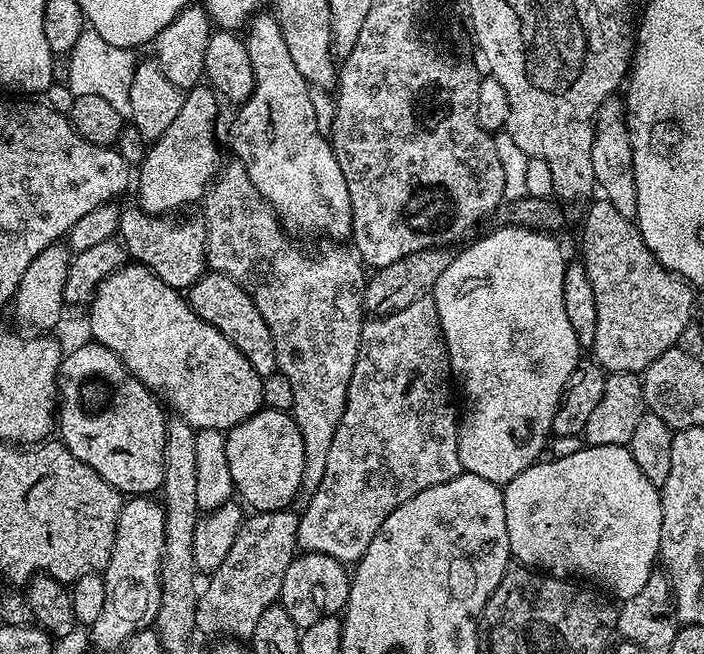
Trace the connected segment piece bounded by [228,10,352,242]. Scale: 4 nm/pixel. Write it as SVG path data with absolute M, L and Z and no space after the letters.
M261 10L248 21L246 25L246 43L248 53L250 54L250 66L254 70L254 90L250 94L250 98L245 100L243 104L235 109L236 117L232 120L232 125L228 128L228 140L232 143L231 155L237 160L241 160L247 167L250 182L254 182L254 186L258 190L258 194L262 194L262 198L272 207L283 221L285 225L291 224L328 224L329 232L337 236L337 241L344 242L351 237L352 234L352 207L350 206L350 190L346 190L346 178L342 178L342 166L338 166L338 158L334 154L329 137L320 133L320 120L316 117L316 104L312 101L314 95L313 89L306 82L306 78L302 78L302 74L298 74L298 66L294 66L294 58L290 58L290 49L286 46L286 38L282 38L282 30L280 23L276 21L275 15L271 11Z

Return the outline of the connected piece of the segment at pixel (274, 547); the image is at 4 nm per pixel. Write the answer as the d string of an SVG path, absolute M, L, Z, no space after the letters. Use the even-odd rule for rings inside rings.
M291 507L279 508L273 512L256 512L249 515L240 525L234 538L234 546L230 546L230 554L222 558L222 566L207 577L208 589L199 593L196 602L195 631L204 636L212 636L215 632L225 632L228 638L250 638L254 634L254 626L258 626L258 618L262 618L262 610L277 603L282 590L282 578L286 578L286 566L298 554L298 526L300 517Z

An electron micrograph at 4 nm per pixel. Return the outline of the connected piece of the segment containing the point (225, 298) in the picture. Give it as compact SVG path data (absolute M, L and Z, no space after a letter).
M205 271L198 282L194 282L191 288L187 289L186 299L188 305L210 326L214 326L241 352L254 366L258 375L265 377L278 371L276 366L276 343L270 334L270 326L266 326L266 318L254 306L250 294L234 278L230 278L221 272Z

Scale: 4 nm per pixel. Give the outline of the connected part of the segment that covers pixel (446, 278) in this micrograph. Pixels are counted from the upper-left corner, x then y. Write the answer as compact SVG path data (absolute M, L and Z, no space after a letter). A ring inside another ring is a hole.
M507 226L484 236L481 240L473 242L469 248L464 248L453 255L450 266L442 270L442 274L436 279L436 284L431 290L432 301L438 310L440 329L444 335L444 345L448 348L448 361L452 367L453 377L464 379L464 400L468 405L462 408L462 415L458 420L458 458L460 467L464 472L474 474L478 478L486 478L491 484L506 485L510 483L522 470L526 470L531 464L541 459L540 451L544 448L548 436L552 432L552 419L554 410L558 406L560 396L564 393L566 382L570 374L574 374L576 365L582 359L582 349L578 338L574 334L574 326L570 326L566 319L566 305L562 302L562 282L564 281L564 266L566 257L560 249L560 244L555 240L555 235L535 228L522 228L519 226Z

